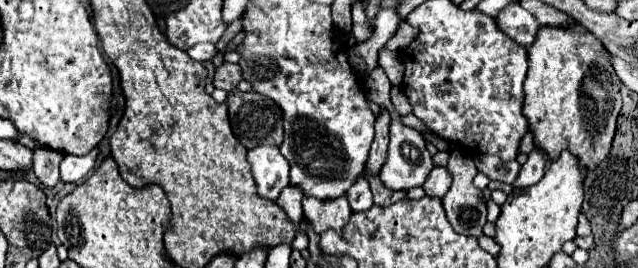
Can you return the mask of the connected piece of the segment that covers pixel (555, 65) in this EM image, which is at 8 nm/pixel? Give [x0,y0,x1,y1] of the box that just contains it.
[524,24,620,170]

